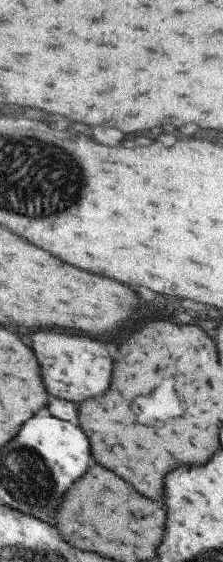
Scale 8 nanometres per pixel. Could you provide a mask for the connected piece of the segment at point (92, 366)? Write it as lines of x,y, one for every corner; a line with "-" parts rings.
35,331
29,335
29,339
31,339
31,351
35,353
35,359
43,373
43,385
51,397
79,405
87,401
87,397
93,399
103,395
105,389
109,387
113,359
105,343
89,337
55,333
55,331

